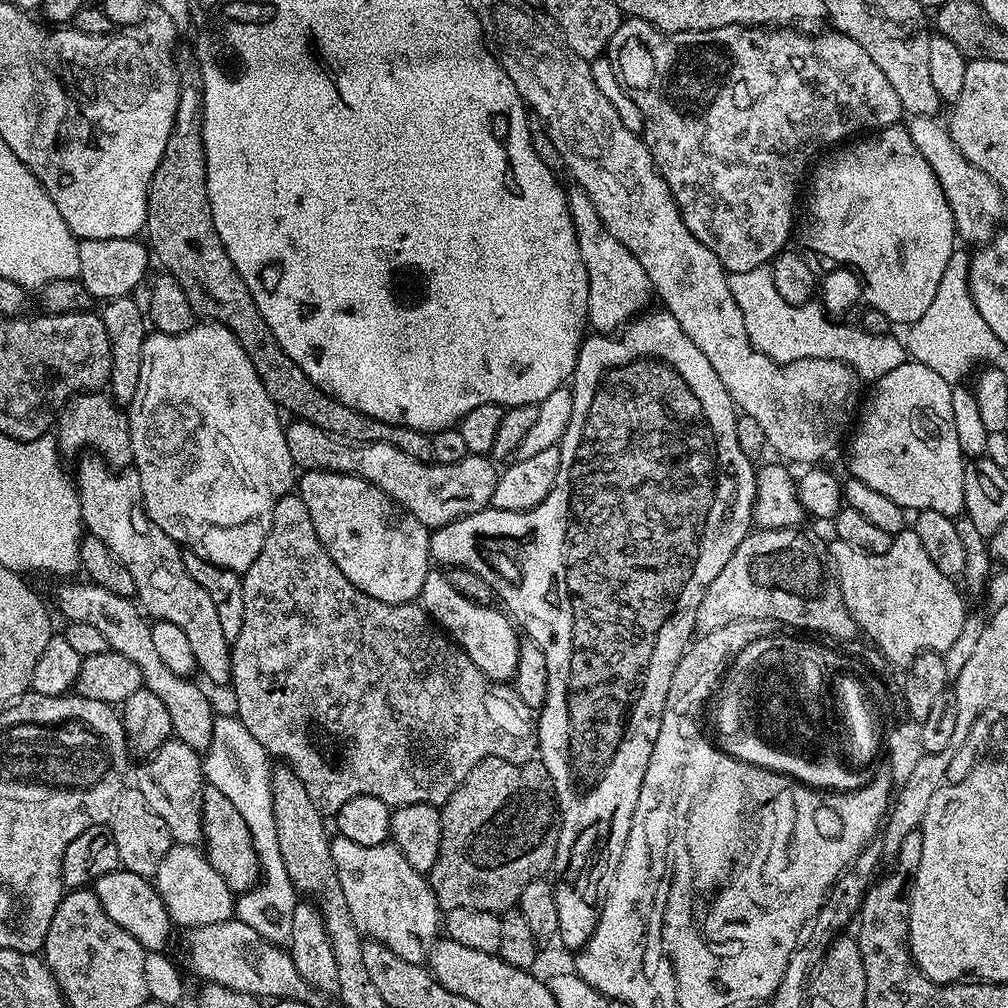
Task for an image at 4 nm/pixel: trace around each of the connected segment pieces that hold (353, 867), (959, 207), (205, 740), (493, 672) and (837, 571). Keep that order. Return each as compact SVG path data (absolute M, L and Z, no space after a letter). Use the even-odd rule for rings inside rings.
M336 834L331 837L330 847L332 861L336 863L336 873L340 879L340 888L346 894L350 914L360 922L376 916L375 939L390 950L394 950L398 958L411 964L424 964L432 945L442 932L442 909L428 884L425 873L414 870L414 866L406 862L402 850L398 850L391 842L378 846L358 846L358 842L350 842L350 838Z
M913 116L907 121L906 127L914 146L918 146L918 154L926 158L930 170L934 170L942 186L946 202L954 214L959 239L969 240L972 246L979 246L991 240L1005 223L1004 200L1006 196L988 175L967 160L962 150L958 150L947 127L943 123L939 124L938 121L936 116Z
M91 582L83 583L68 584L56 596L56 604L65 616L65 621L90 622L90 626L95 626L102 638L106 638L111 651L123 654L125 658L130 658L130 662L134 662L134 666L138 666L138 670L142 672L144 687L158 694L158 698L166 706L166 714L170 714L175 739L191 748L207 750L216 721L207 694L195 684L195 679L174 674L174 670L162 663L162 657L154 646L149 617L129 597L110 594L110 590Z
M440 570L429 571L418 597L424 611L463 648L464 653L487 674L489 680L511 681L516 674L522 643L517 625L499 607L487 608L486 605L479 604L479 599L463 594L455 583L452 585L442 573L436 571Z
M915 530L895 533L890 550L886 550L886 554L862 554L854 550L854 546L846 546L846 542L838 539L833 539L831 543L832 545L827 545L826 551L834 565L834 575L840 581L846 610L850 610L857 629L863 635L865 632L876 643L877 650L890 663L907 666L922 652L943 654L954 646L954 642L958 642L958 634L962 634L964 622L970 616L970 612L964 609L965 597L957 581L942 574L942 570L938 570L938 566L930 562L930 554L922 550L922 542L918 542Z

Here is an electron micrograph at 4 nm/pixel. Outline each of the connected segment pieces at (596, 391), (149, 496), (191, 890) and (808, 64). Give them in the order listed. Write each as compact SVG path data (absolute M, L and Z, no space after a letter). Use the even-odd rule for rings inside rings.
M645 311L631 321L619 333L620 340L612 340L616 338L608 334L592 334L580 345L576 368L572 371L570 381L570 422L558 445L558 478L556 485L550 490L550 494L546 494L541 504L525 512L498 510L489 506L435 529L428 537L429 557L435 563L437 560L440 564L453 564L453 569L468 568L474 574L478 574L489 589L493 588L500 595L499 603L518 625L519 631L527 639L533 640L546 658L548 689L544 707L538 712L536 738L538 759L550 774L558 805L560 837L554 865L554 902L558 902L560 927L558 940L559 943L572 948L571 950L583 948L600 921L600 909L604 907L608 891L614 882L614 874L618 870L618 862L624 853L626 838L630 834L642 778L646 778L646 766L650 762L654 742L658 742L666 694L670 694L670 678L674 678L674 670L682 658L684 649L688 647L696 632L698 602L702 602L702 594L710 590L710 582L718 578L722 566L730 562L730 554L738 550L738 546L747 538L754 524L752 504L756 500L757 469L752 468L753 461L750 457L742 454L738 438L734 434L738 409L732 403L726 386L722 386L722 378L714 374L714 366L710 366L706 354L702 354L702 350L698 350L698 346L694 346L694 342L686 338L682 326L678 326L678 322L668 311L652 311Z
M197 322L190 330L182 334L166 334L153 331L145 339L142 346L142 370L138 370L138 390L127 409L130 422L130 442L132 443L132 459L134 470L140 476L140 490L144 493L144 513L147 514L170 539L183 542L193 552L197 552L203 560L214 566L222 566L231 572L243 574L258 558L262 546L266 542L266 534L272 525L272 511L283 496L289 495L294 488L294 465L290 458L290 450L286 447L285 425L280 424L281 413L276 403L266 394L266 388L254 370L254 362L242 350L238 338L224 324L215 322Z
M173 843L166 858L162 858L158 866L154 883L156 893L162 898L168 913L172 915L173 925L182 924L184 929L188 930L233 919L234 894L230 886L226 886L222 874L214 870L207 855L199 847Z
M624 18L621 19L614 38L608 43L606 55L612 61L614 70L621 84L624 85L624 91L638 106L638 110L642 110L644 145L648 147L652 161L660 169L660 176L666 182L678 206L682 222L690 230L690 234L694 234L694 238L698 238L698 242L706 246L706 250L716 255L724 271L729 274L765 267L779 252L785 251L787 244L784 243L787 242L788 235L791 232L793 235L794 232L792 219L796 216L796 195L800 192L800 183L803 180L805 183L810 165L821 155L820 144L839 145L857 134L888 128L891 124L897 123L901 119L899 116L902 116L894 86L890 86L886 74L878 70L874 58L870 58L870 54L866 54L866 50L862 50L862 46L858 46L854 38L845 36L840 30L824 32L821 36L807 36L806 33L795 32L794 29L795 27L792 26L731 24L700 32L663 32L660 28L655 28L648 20Z

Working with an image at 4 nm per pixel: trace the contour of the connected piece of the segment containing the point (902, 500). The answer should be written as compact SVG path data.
M908 358L902 366L875 381L871 388L872 393L869 396L867 393L850 432L852 445L848 448L848 468L852 472L849 473L866 482L871 489L878 490L878 494L886 494L890 502L898 502L900 508L921 512L938 510L938 514L959 517L964 510L966 455L958 442L958 430L954 430L953 385L946 378L934 374L930 366L922 366Z

